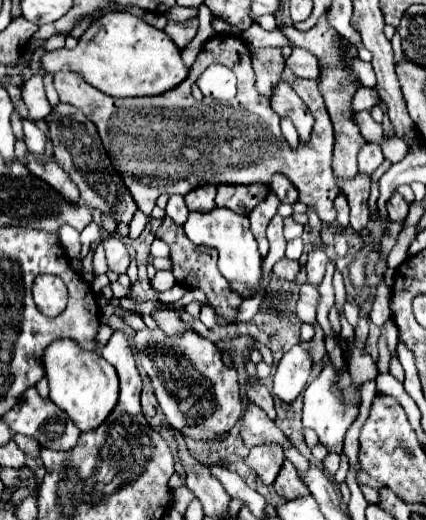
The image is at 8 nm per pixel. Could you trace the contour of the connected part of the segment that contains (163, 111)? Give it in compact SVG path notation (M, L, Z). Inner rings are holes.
M218 33L218 35L214 35L204 47L202 47L202 51L200 51L200 55L198 55L198 59L196 59L196 63L192 65L192 69L190 69L190 73L188 73L188 77L178 85L178 87L174 87L172 91L166 91L166 93L160 93L160 95L154 95L154 97L130 97L130 99L116 99L116 97L108 97L106 93L102 93L102 91L98 91L96 87L92 87L92 85L88 85L78 73L72 73L72 71L60 71L60 73L56 73L54 75L54 87L56 87L56 91L58 91L58 95L60 95L60 101L62 103L70 103L70 105L74 105L74 107L78 107L78 109L82 109L84 111L84 115L98 127L98 135L100 135L100 139L102 139L102 143L104 143L104 149L106 149L106 153L110 155L110 159L112 159L112 165L116 167L116 171L122 175L122 181L126 183L126 187L130 189L130 193L132 193L132 197L134 197L134 201L136 201L136 205L138 205L138 209L146 215L146 217L150 217L150 213L152 213L152 209L154 209L154 203L156 203L156 199L162 195L162 193L168 193L168 195L174 195L174 193L180 193L180 195L186 195L188 191L192 191L194 187L200 187L200 185L194 185L194 183L214 183L214 185L220 185L220 183L242 183L242 185L250 185L250 183L264 183L264 185L268 185L268 181L270 181L270 177L276 173L276 171L280 171L280 173L284 173L292 183L294 183L294 187L300 191L300 201L304 203L304 205L308 205L308 207L314 207L316 211L318 211L318 217L324 221L324 223L332 223L334 219L336 219L336 209L334 209L334 199L336 199L336 195L340 193L340 187L336 185L336 179L334 179L334 173L332 173L332 157L333 157L333 148L335 143L334 133L332 133L332 123L330 123L330 115L328 115L328 111L326 111L326 107L324 107L324 99L322 99L322 95L320 95L320 89L318 89L318 83L316 81L312 81L312 79L303 79L297 78L295 82L292 84L292 88L295 89L295 92L299 95L299 97L310 107L310 111L314 113L314 119L316 119L316 123L314 123L314 129L312 129L312 137L310 137L310 141L306 143L306 145L298 145L298 149L296 151L292 151L290 147L288 147L288 143L284 141L284 137L282 137L282 133L280 133L280 121L278 121L278 115L274 113L274 111L270 111L270 103L268 103L268 99L264 99L256 89L254 89L254 71L252 71L252 65L250 65L250 51L248 51L248 47L246 47L246 43L240 39L240 37L236 37L236 35L226 35L226 33ZM212 63L222 63L222 65L226 65L226 67L236 67L236 77L238 77L238 95L236 95L236 99L232 99L232 101L228 101L228 103L218 103L216 107L206 107L202 101L196 101L194 97L192 97L192 93L190 93L190 89L192 89L192 85L194 85L194 81L196 81L196 77L208 67L208 65L212 65Z

